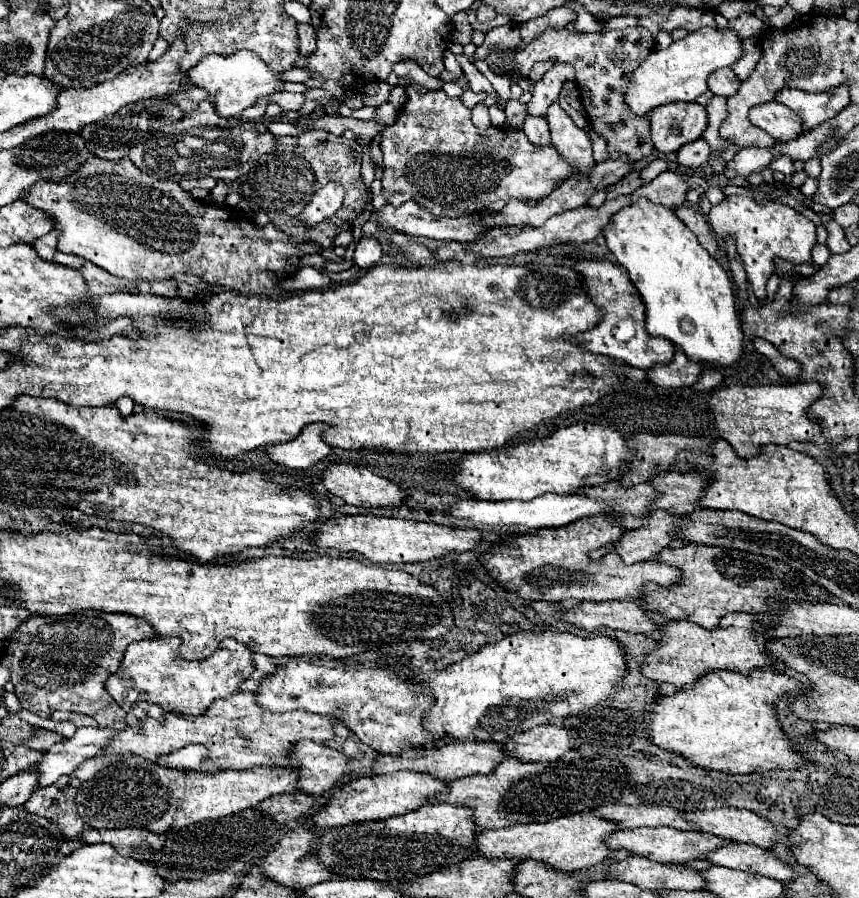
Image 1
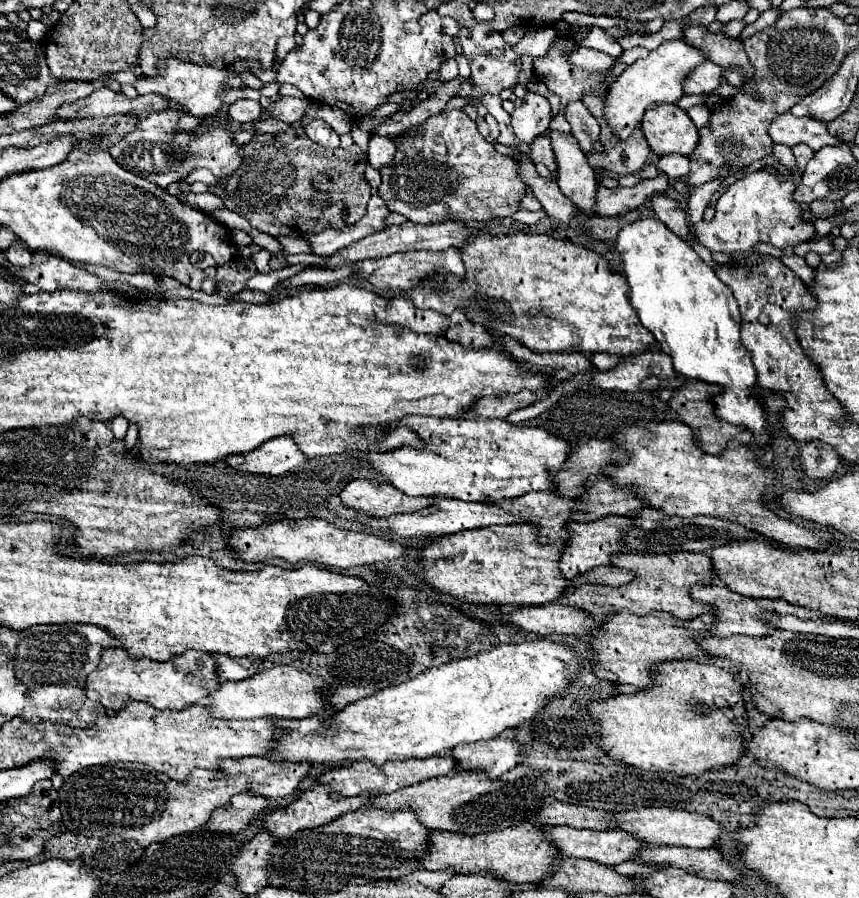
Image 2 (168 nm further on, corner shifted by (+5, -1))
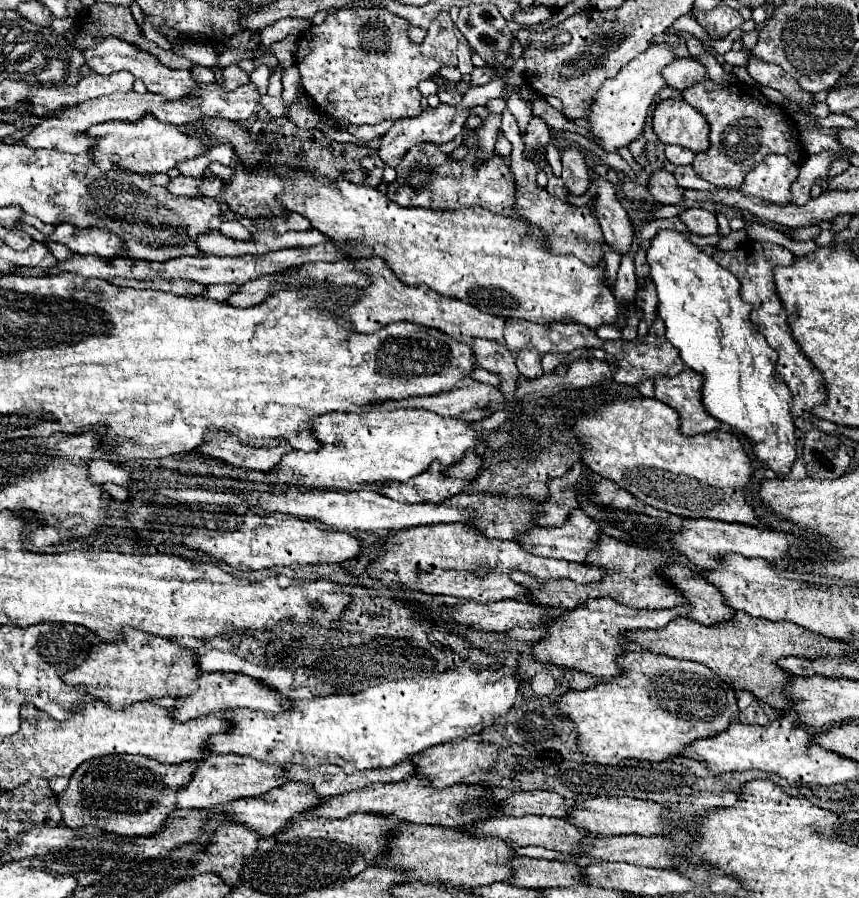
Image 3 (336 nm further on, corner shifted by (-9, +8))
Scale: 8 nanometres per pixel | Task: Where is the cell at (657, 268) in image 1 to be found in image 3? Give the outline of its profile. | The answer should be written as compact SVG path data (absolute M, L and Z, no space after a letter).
M658 230L646 250L650 278L658 292L658 316L666 324L666 338L680 350L682 362L704 376L704 406L720 422L746 434L754 446L754 454L770 464L770 470L786 474L796 460L794 422L790 416L792 398L786 386L774 382L774 366L778 354L768 346L750 322L752 306L740 298L738 278L704 254L678 230Z

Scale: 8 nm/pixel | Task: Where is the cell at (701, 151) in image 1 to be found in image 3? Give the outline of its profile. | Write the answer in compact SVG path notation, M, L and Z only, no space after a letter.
M666 146L666 160L676 166L688 166L694 162L694 152L680 146Z

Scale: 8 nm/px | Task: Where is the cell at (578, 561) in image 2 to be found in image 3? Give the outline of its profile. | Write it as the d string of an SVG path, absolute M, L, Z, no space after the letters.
M574 510L568 516L568 522L558 528L534 528L526 538L518 538L524 550L536 556L548 556L568 562L586 562L586 554L598 546L600 524L582 510Z

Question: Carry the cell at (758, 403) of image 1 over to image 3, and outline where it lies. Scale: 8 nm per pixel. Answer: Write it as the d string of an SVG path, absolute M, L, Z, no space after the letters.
M684 368L678 376L654 378L654 386L656 398L678 410L682 420L682 434L698 436L720 428L720 420L706 414L706 408L702 406L702 374Z

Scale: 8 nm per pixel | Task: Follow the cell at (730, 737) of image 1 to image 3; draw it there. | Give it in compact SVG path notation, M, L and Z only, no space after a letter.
M636 650L624 654L622 666L626 666L626 674L620 674L614 680L604 680L580 692L566 692L558 700L562 714L568 714L576 724L580 750L600 764L616 764L624 758L650 762L672 760L680 756L684 748L692 746L692 742L722 734L740 716L736 690L706 664L654 654L650 650Z

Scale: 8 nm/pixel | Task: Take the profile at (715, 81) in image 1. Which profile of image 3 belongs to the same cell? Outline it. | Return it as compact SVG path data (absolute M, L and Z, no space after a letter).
M690 56L690 58L680 58L678 62L666 66L664 78L666 78L666 82L670 82L672 88L686 90L694 84L708 80L708 74L706 74L704 64L698 58Z

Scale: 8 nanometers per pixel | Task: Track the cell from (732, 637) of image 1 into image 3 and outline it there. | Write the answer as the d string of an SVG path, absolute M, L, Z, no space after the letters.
M592 598L590 602L586 602L586 606L576 606L572 612L562 614L558 622L550 622L548 634L534 646L534 658L538 662L552 662L612 680L622 674L618 658L624 654L624 646L630 644L630 640L626 638L628 632L664 628L670 620L678 616L688 616L688 612L688 606L666 610L636 610L612 598Z

